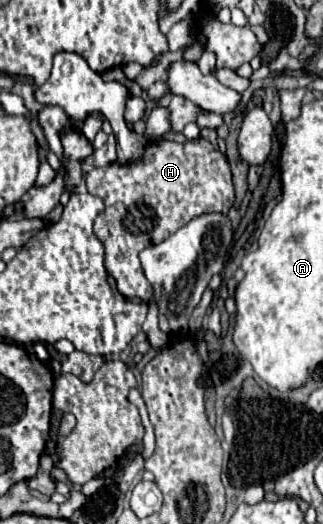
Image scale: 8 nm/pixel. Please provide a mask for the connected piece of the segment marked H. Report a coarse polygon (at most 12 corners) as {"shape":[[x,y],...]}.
{"shape":[[209,140],[149,142],[93,168],[95,234],[125,298],[151,300],[137,254],[233,206]]}

